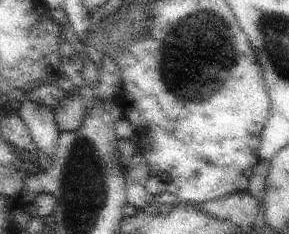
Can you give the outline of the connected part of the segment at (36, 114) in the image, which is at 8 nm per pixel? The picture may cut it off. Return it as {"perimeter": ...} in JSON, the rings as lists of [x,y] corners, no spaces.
{"perimeter":[[[22,101],[17,106],[20,119],[30,131],[34,149],[54,157],[61,135],[54,111],[48,105],[34,101]]]}

